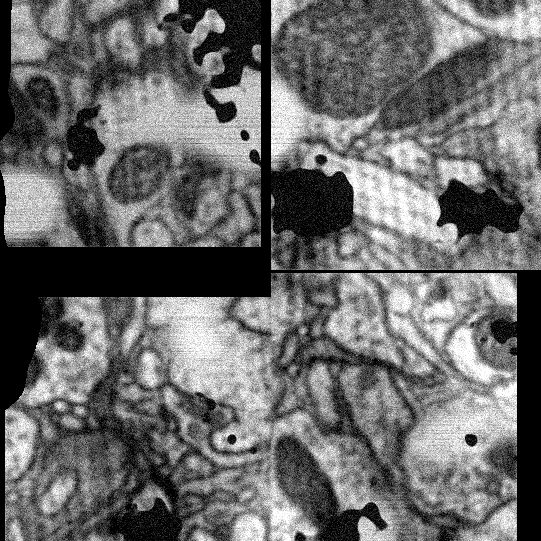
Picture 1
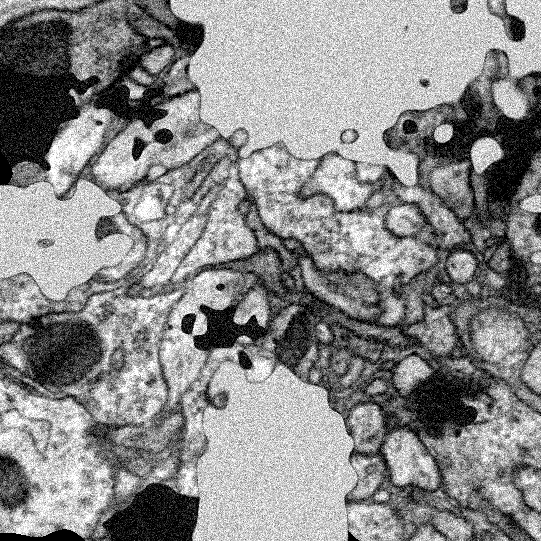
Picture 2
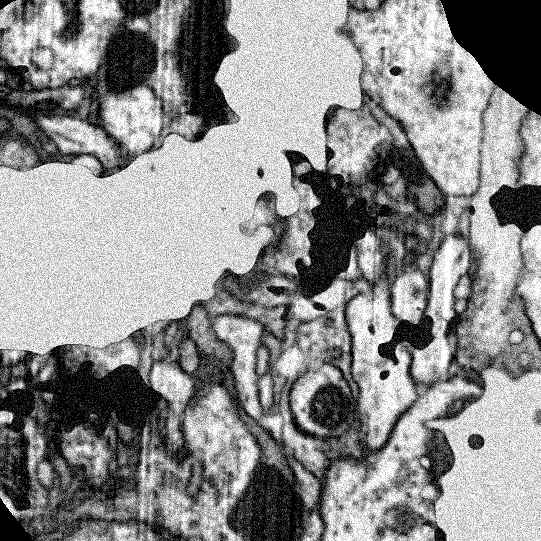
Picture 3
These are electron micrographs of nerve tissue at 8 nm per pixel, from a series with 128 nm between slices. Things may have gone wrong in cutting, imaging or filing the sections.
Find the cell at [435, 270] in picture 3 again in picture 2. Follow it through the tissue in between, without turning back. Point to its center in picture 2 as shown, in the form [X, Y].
[66, 155]

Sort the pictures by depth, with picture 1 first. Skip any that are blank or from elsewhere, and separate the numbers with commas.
1, 2, 3

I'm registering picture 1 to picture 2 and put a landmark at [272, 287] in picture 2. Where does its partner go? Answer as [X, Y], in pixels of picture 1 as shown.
[313, 385]

